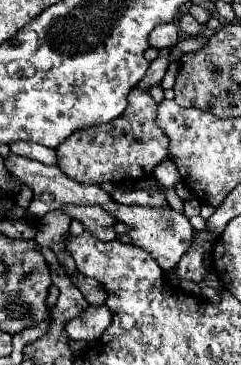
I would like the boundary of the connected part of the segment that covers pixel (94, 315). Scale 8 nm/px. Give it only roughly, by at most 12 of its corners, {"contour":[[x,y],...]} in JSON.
{"contour":[[90,305],[66,323],[70,339],[96,341],[112,319],[106,305]]}

